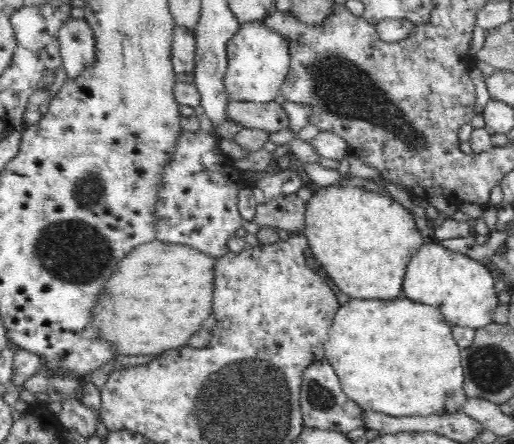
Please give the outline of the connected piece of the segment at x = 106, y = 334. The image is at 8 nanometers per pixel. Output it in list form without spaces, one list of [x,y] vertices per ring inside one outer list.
[[[155,240],[138,245],[121,261],[117,273],[106,281],[104,292],[93,309],[93,324],[106,341],[116,345],[123,355],[156,355],[187,346],[209,317],[209,305],[213,305],[215,264],[217,258],[197,251],[189,245],[169,244]]]

